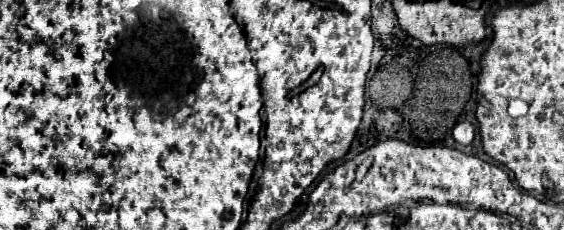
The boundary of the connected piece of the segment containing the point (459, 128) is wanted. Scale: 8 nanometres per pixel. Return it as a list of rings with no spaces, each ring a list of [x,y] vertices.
[[[460,121],[454,129],[452,129],[452,137],[456,143],[460,145],[468,145],[474,139],[474,125],[470,121]]]

